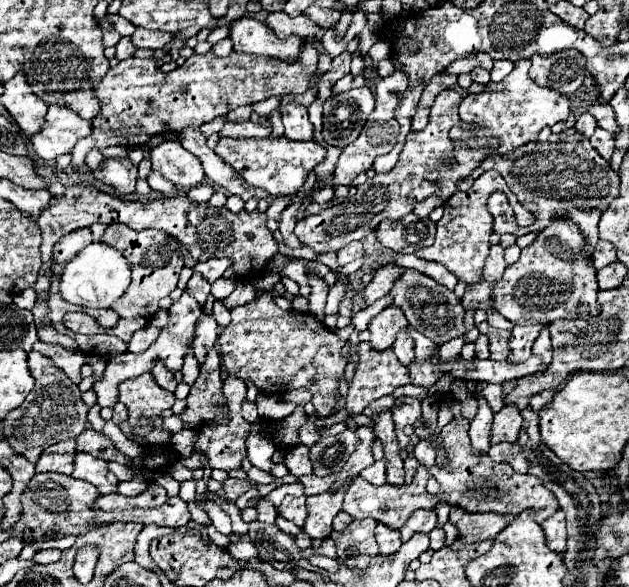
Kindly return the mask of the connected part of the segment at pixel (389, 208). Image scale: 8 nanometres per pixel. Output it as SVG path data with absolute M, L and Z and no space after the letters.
M447 89L437 95L429 123L423 131L415 133L411 131L407 135L407 141L403 145L403 151L399 155L399 163L389 171L389 173L377 173L375 177L367 179L363 185L357 187L355 195L349 201L343 201L341 205L329 207L317 215L309 215L303 221L295 225L295 235L299 241L317 253L325 251L339 251L351 241L363 239L367 233L371 233L381 221L385 219L401 219L403 215L413 211L413 205L419 203L421 199L427 199L435 191L435 183L429 183L425 179L427 171L433 171L439 167L439 163L447 157L451 157L451 139L449 139L449 129L459 123L459 103L461 103L461 93Z

